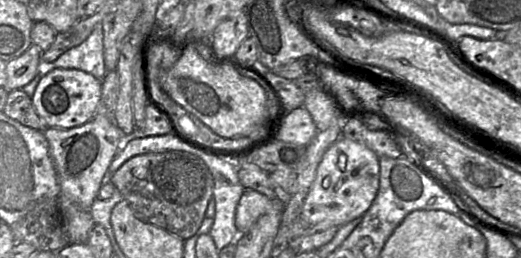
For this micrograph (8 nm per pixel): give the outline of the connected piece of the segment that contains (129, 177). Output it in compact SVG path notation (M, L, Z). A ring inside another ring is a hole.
M167 150L135 155L110 177L127 200L134 215L186 240L200 228L213 197L214 178L206 162L185 150Z

